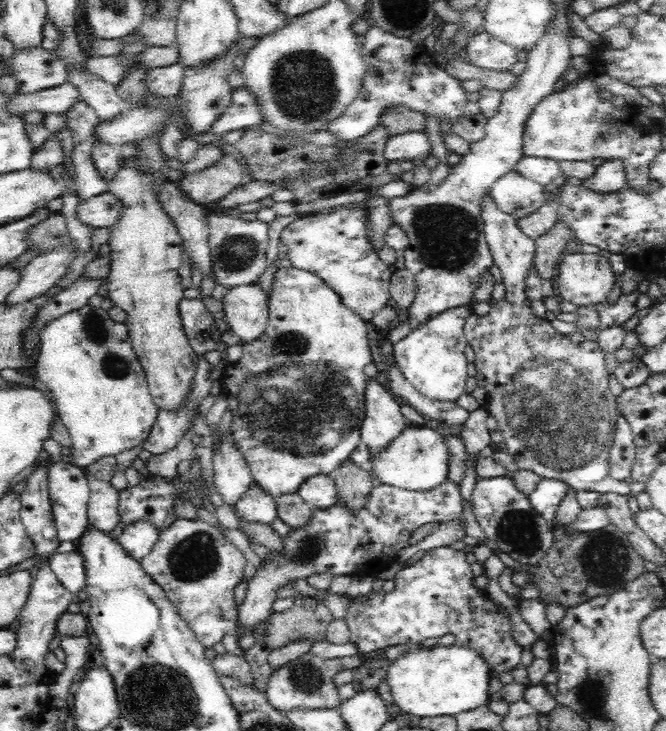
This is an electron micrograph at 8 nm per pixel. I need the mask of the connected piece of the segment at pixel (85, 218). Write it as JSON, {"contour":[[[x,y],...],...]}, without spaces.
{"contour":[[[108,191],[87,198],[77,206],[77,217],[91,228],[111,227],[123,211],[123,204]]]}

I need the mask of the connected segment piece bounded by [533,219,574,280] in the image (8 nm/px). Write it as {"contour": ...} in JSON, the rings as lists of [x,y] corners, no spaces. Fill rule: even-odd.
{"contour":[[[558,219],[546,234],[535,241],[533,264],[541,280],[550,280],[555,277],[560,258],[563,256],[562,251],[573,239],[571,228]]]}

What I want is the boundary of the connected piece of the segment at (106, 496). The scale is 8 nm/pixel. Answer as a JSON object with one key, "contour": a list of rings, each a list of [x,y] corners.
{"contour":[[[87,469],[83,470],[87,472],[90,489],[87,507],[89,524],[102,532],[117,533],[120,523],[120,490],[116,490],[111,482],[97,480]]]}

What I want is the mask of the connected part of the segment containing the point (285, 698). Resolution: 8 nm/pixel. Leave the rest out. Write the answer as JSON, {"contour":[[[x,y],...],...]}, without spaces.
{"contour":[[[310,652],[303,654],[300,658],[284,664],[278,670],[270,671],[270,680],[266,684],[266,699],[270,706],[278,709],[279,712],[287,714],[287,710],[296,709],[323,709],[337,708],[342,704],[338,696],[338,688],[333,679],[342,670],[350,670],[360,666],[365,659],[364,655],[352,654],[340,658],[322,659]]]}

